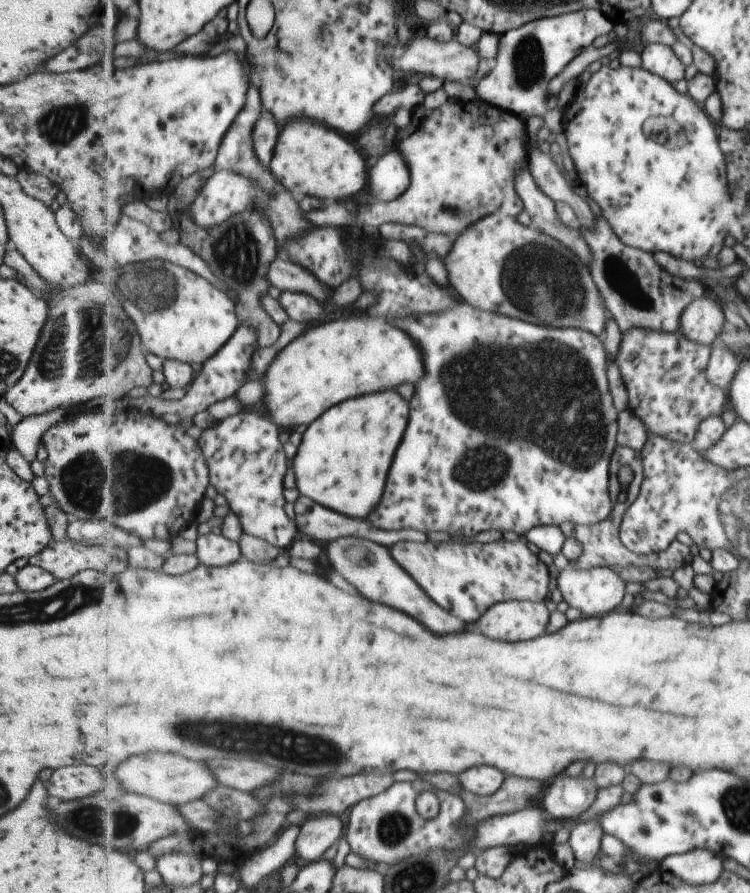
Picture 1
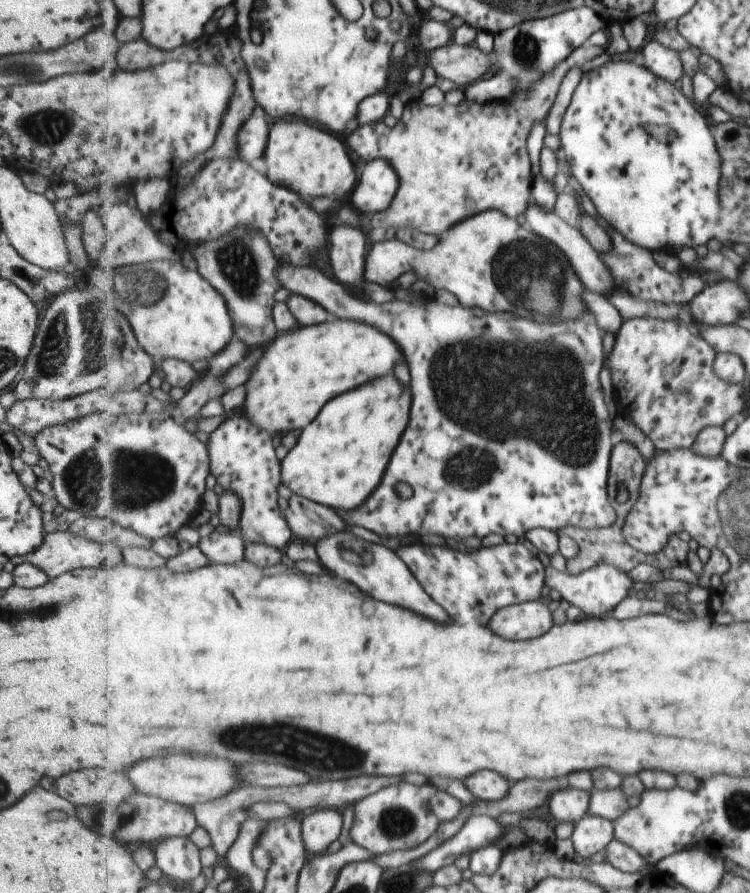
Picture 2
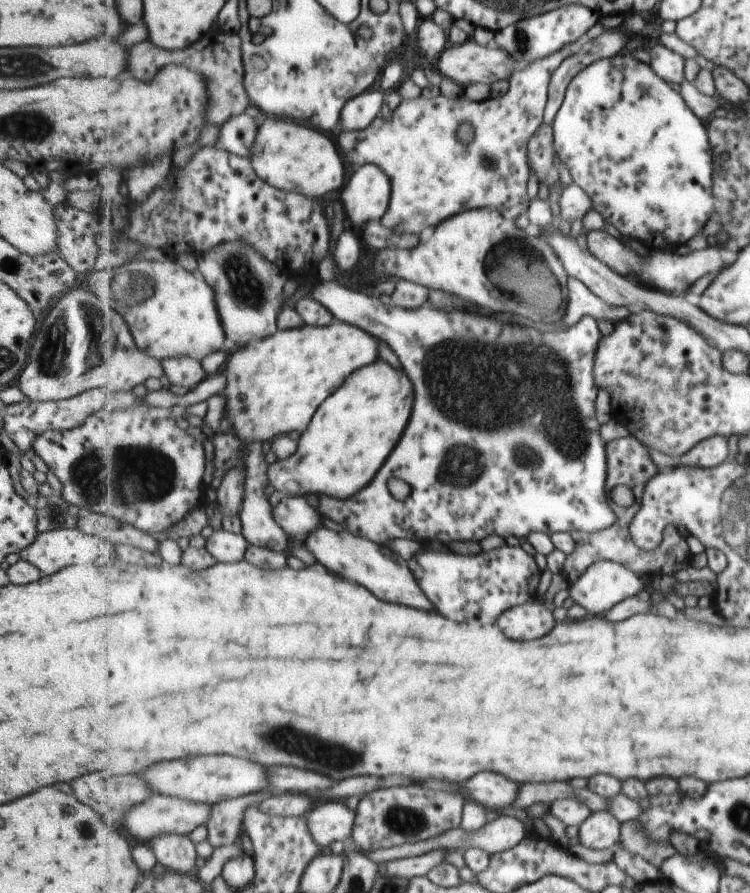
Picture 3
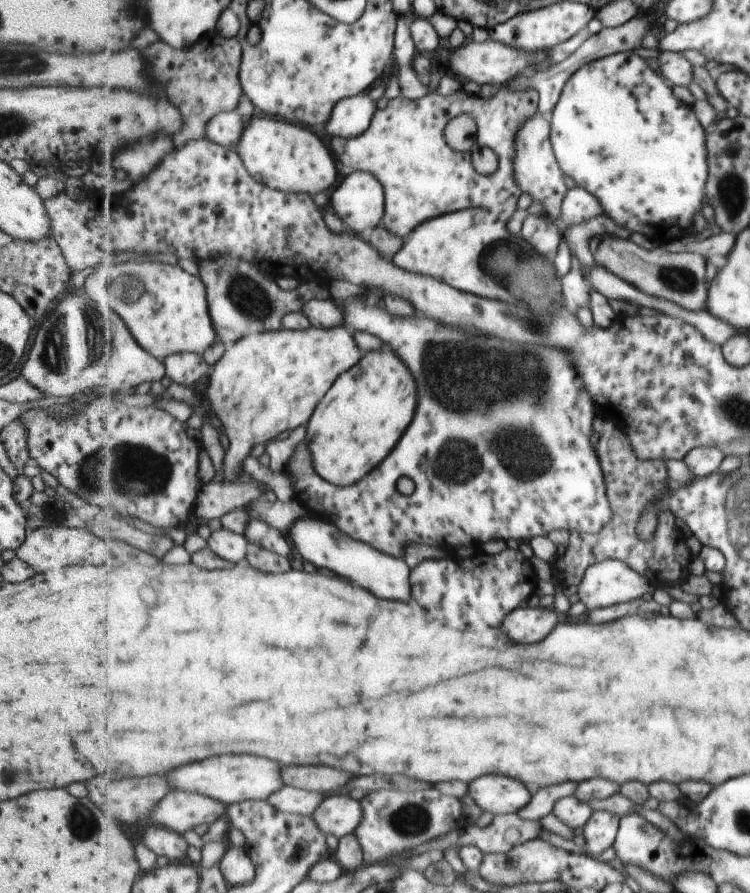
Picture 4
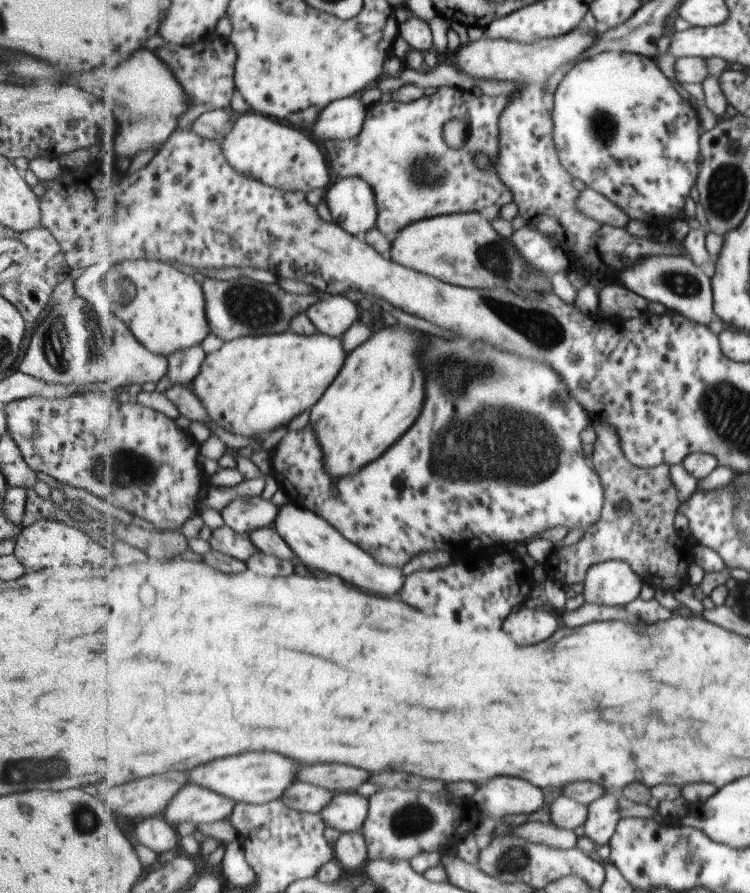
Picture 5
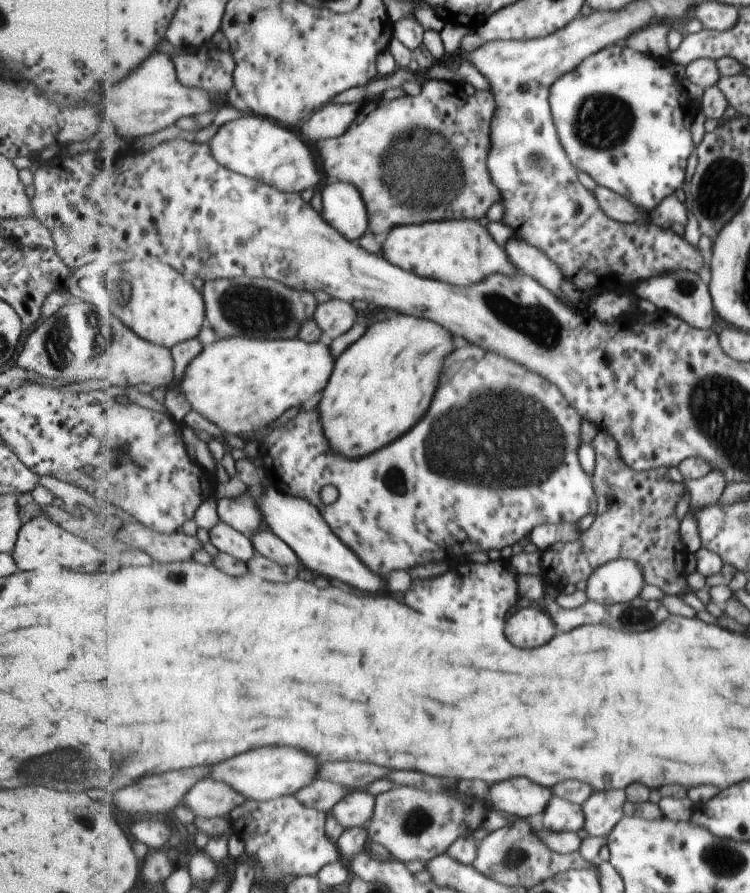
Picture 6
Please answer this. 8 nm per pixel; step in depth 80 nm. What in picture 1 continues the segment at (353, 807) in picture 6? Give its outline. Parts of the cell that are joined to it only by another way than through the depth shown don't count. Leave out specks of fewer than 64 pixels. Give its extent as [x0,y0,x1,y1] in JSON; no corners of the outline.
[295,813,343,864]

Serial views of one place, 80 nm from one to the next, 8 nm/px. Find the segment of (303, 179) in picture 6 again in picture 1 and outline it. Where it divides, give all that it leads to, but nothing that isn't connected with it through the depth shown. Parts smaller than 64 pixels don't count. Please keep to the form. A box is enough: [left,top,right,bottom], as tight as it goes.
[269,120,367,200]

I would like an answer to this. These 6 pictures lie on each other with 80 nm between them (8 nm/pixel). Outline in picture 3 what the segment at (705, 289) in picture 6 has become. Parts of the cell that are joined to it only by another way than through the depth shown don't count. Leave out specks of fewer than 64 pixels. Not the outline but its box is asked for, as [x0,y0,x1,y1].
[585,231,725,296]

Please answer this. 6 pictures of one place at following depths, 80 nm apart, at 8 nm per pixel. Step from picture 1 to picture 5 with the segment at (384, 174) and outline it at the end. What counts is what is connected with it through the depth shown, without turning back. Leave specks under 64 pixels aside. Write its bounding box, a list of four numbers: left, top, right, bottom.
[323,178,377,236]

